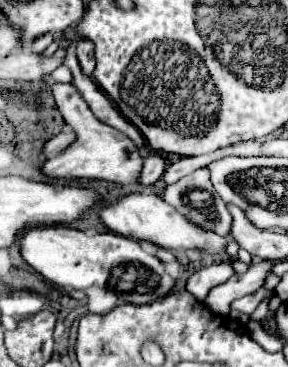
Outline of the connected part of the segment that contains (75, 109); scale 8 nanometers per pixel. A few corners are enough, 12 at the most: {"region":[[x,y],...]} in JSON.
{"region":[[52,82],[76,140],[42,172],[136,184],[144,158],[94,118],[74,84]]}

